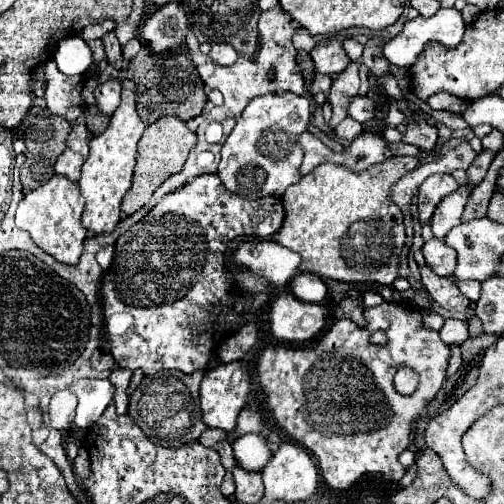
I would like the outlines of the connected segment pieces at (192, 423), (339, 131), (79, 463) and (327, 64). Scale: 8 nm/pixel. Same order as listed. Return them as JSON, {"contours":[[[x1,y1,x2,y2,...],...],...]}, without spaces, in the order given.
{"contours":[[[159,370,155,376,145,376,129,396,127,414,145,432,145,436,159,446,179,448,187,442,199,440,207,428,203,424,203,412,199,410,199,384,203,374,203,370,195,370,195,374,183,374,181,370]],[[345,118,337,128,335,128,335,134,343,140,355,140,359,134,363,132,363,126,352,118]],[[79,448,79,454,77,454,77,458,73,460,73,466,75,466,75,472,79,474,79,478,87,478,89,476,89,454,87,454,87,450,85,448]],[[339,42,315,46,311,50,311,58,313,58,315,70,321,72,321,74,327,74,327,76,337,76,349,64,349,56,345,54,345,50]]]}

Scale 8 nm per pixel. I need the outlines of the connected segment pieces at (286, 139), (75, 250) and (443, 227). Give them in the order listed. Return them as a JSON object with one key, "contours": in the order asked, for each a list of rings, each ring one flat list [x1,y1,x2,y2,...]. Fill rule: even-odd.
{"contours":[[[293,92,283,94,267,94,253,98,237,120,235,128,223,142,221,162,219,162,219,178,227,190,239,194,243,198,261,198,261,196,283,196,283,192,301,180,301,160,303,150,297,142,297,136,307,130,311,118,311,100,305,96,297,96],[263,138,265,154,259,150,259,142]],[[55,174,49,182,29,192,17,206,15,224,17,228,29,232,33,242,43,248,47,254,55,256,63,264,77,264,83,254,83,242,87,238,87,230,81,224,85,200,79,194,79,186,59,174]],[[461,186,459,190,455,190,453,194,445,196,445,198,437,204,435,214,433,214,431,222,429,222,431,228,433,228,433,236,435,236,437,240,445,240,447,232,449,232,453,226,461,224,463,206,465,206,469,194,471,194,471,190,465,188,465,186]]]}

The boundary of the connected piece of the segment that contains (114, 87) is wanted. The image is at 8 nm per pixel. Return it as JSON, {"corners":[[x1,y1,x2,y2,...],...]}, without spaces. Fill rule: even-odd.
{"corners":[[107,80,95,88,95,100,97,110,105,116,109,116,121,102,121,82,119,80]]}

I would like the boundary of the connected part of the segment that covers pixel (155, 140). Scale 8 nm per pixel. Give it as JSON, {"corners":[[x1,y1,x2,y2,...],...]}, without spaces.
{"corners":[[163,116,157,122,153,122,151,126,145,128,141,140,139,140,139,158,137,158,137,166,135,166,135,176,133,176,133,186,131,190,125,194,123,202,121,202,121,210,125,214,133,214,139,208,143,208,145,204,149,204,153,192,173,174,183,170,183,164,187,160,189,150,197,144,197,134,191,132,187,128,187,124,175,116]]}

